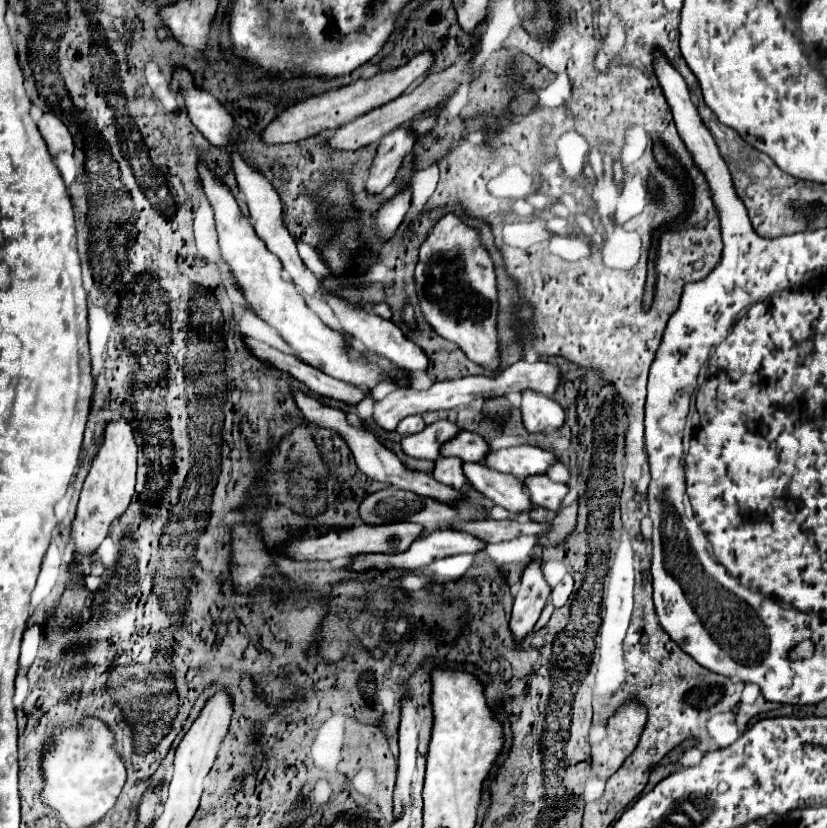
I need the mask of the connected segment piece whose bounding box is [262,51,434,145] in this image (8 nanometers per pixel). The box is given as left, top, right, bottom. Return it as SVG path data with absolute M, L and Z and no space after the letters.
M422 51L422 53L416 53L402 67L380 71L370 79L358 79L358 81L354 81L338 91L328 91L320 97L312 97L308 101L296 103L294 107L288 107L286 111L282 111L274 121L270 121L270 125L262 131L262 139L268 145L282 145L282 143L292 143L292 141L304 141L304 139L314 137L322 131L332 131L332 129L356 119L358 115L372 111L388 101L400 97L416 79L424 77L430 71L432 63L434 63L434 53Z

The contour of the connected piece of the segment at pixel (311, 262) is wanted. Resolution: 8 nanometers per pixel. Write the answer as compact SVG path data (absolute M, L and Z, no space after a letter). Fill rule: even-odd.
M295 239L295 241L300 257L312 273L322 277L334 276L331 269L321 259L320 253L316 248L307 245L303 240Z

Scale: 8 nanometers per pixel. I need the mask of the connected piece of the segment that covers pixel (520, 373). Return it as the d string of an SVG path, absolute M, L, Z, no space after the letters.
M518 361L510 367L506 367L504 371L496 373L494 377L470 375L470 377L460 377L460 379L452 379L452 381L436 381L426 391L416 391L412 387L396 387L386 399L374 401L374 421L386 431L394 431L398 427L398 423L410 415L422 415L426 411L440 411L440 409L460 409L460 407L468 407L474 399L506 397L508 393L514 393L514 391L522 393L526 389L548 397L548 395L554 395L558 383L560 383L560 371L556 365L546 363L546 361L534 361L534 363Z

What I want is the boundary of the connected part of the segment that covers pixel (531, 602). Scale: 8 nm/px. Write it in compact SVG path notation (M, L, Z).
M532 561L522 573L520 589L516 593L510 617L510 631L516 643L522 643L526 635L534 629L548 595L550 595L550 585L544 581L542 563Z

